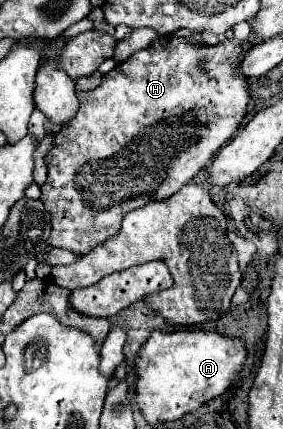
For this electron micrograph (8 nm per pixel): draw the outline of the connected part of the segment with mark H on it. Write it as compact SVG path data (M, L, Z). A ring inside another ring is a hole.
M167 36L167 38L157 38L153 40L153 44L149 44L149 48L135 52L129 60L117 64L117 68L113 68L107 76L103 76L101 86L97 86L91 92L79 92L79 112L73 120L69 120L69 124L65 128L61 128L57 132L57 136L53 138L53 148L47 152L47 180L43 184L43 192L41 192L41 202L45 204L45 210L51 212L51 234L49 234L49 246L55 248L65 248L73 254L87 254L89 250L93 250L95 246L103 244L105 240L109 240L111 236L115 236L119 232L121 220L127 212L147 206L149 202L157 202L157 200L167 200L173 192L177 192L183 184L187 184L201 168L205 168L205 164L217 154L217 150L229 142L233 138L233 134L237 132L241 120L245 118L247 112L247 104L249 104L249 82L237 74L237 64L241 60L241 56L247 52L249 44L237 44L235 40L225 40L217 46L193 46L189 44L185 38L177 38L177 36ZM199 58L207 58L207 72L201 72L197 68L197 60Z

